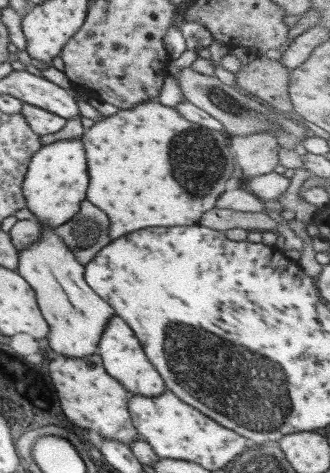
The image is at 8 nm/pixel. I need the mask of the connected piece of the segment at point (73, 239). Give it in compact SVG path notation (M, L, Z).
M82 200L78 207L73 218L56 226L54 231L84 266L103 246L111 243L111 238L107 238L109 220L99 208L93 208L87 200Z

